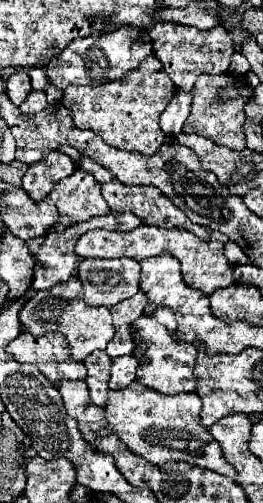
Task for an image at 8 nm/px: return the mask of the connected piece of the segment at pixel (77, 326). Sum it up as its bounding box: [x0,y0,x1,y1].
[19,274,115,362]

